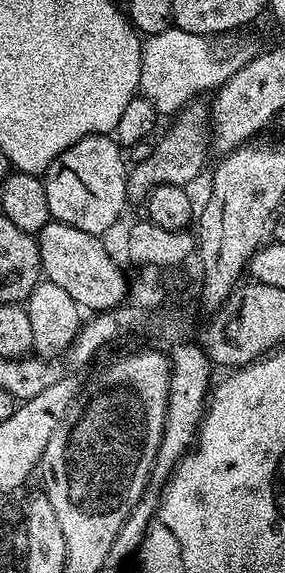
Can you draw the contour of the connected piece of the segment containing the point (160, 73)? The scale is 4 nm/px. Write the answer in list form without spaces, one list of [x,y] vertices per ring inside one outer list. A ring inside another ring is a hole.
[[[175,27],[167,29],[165,33],[143,38],[140,46],[142,71],[140,72],[139,92],[146,99],[150,99],[150,103],[154,103],[157,114],[175,115],[179,113],[193,99],[204,95],[200,93],[206,92],[207,89],[218,90],[224,82],[234,76],[236,70],[241,69],[248,62],[250,50],[246,46],[232,45],[227,49],[224,45],[215,45],[216,43],[211,37],[199,37]]]

